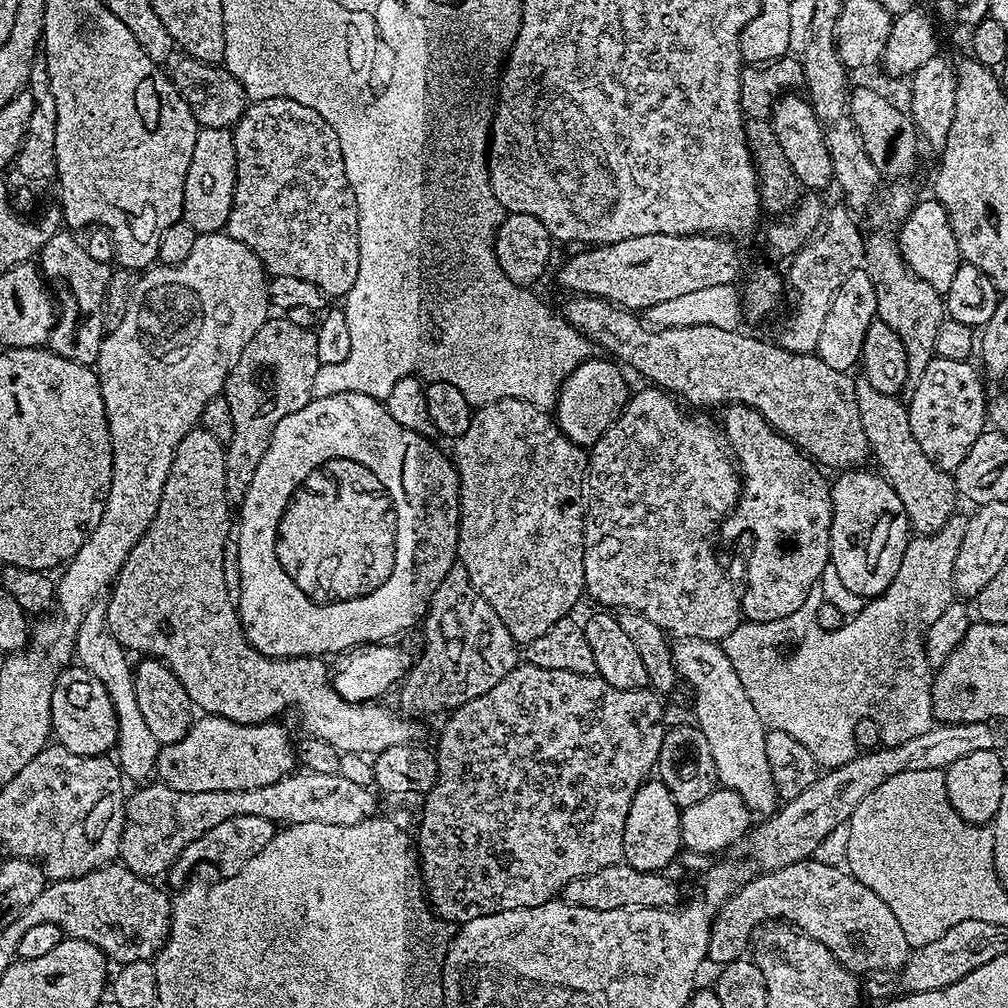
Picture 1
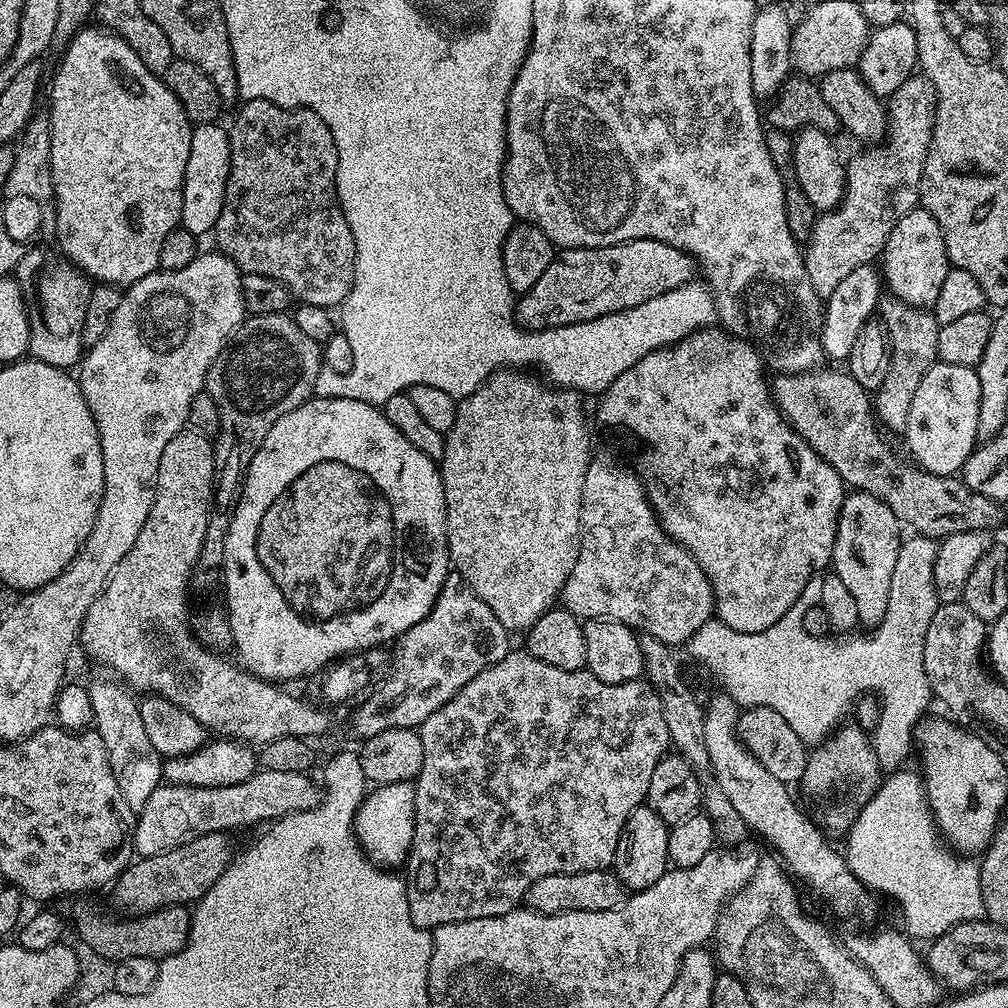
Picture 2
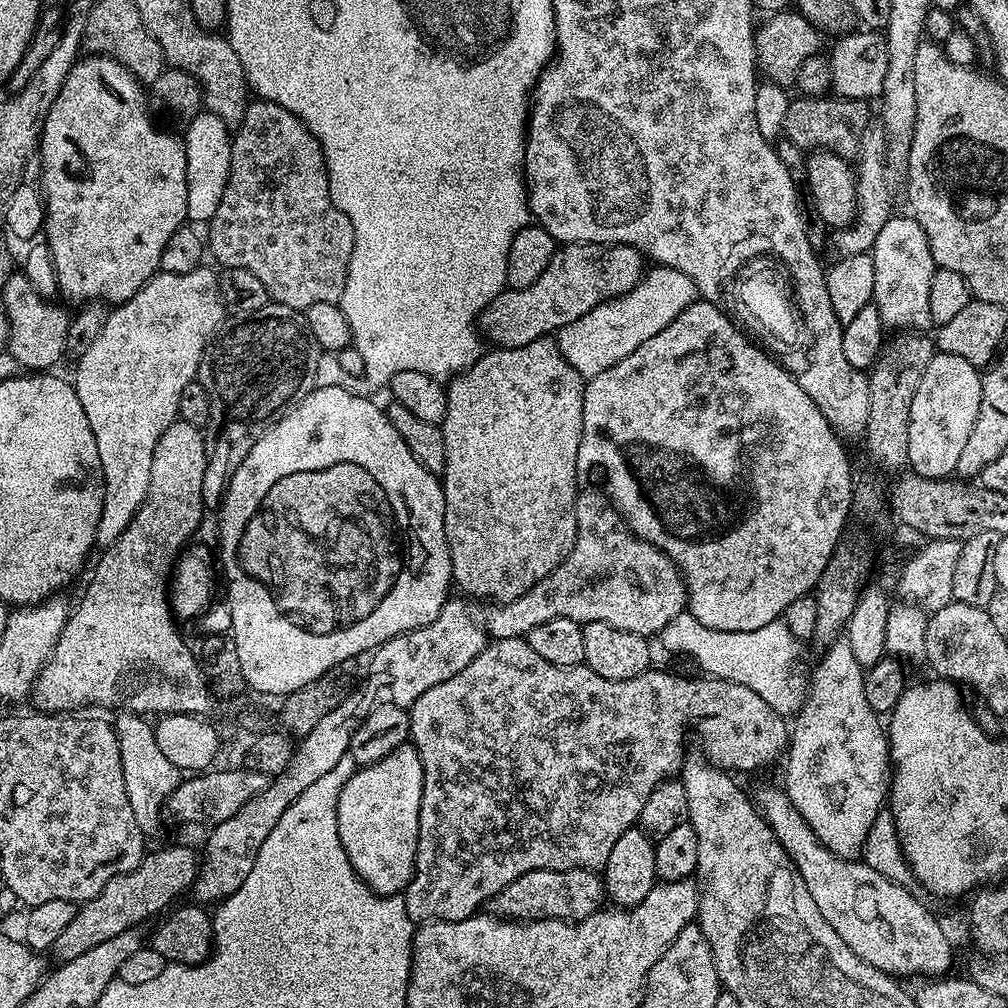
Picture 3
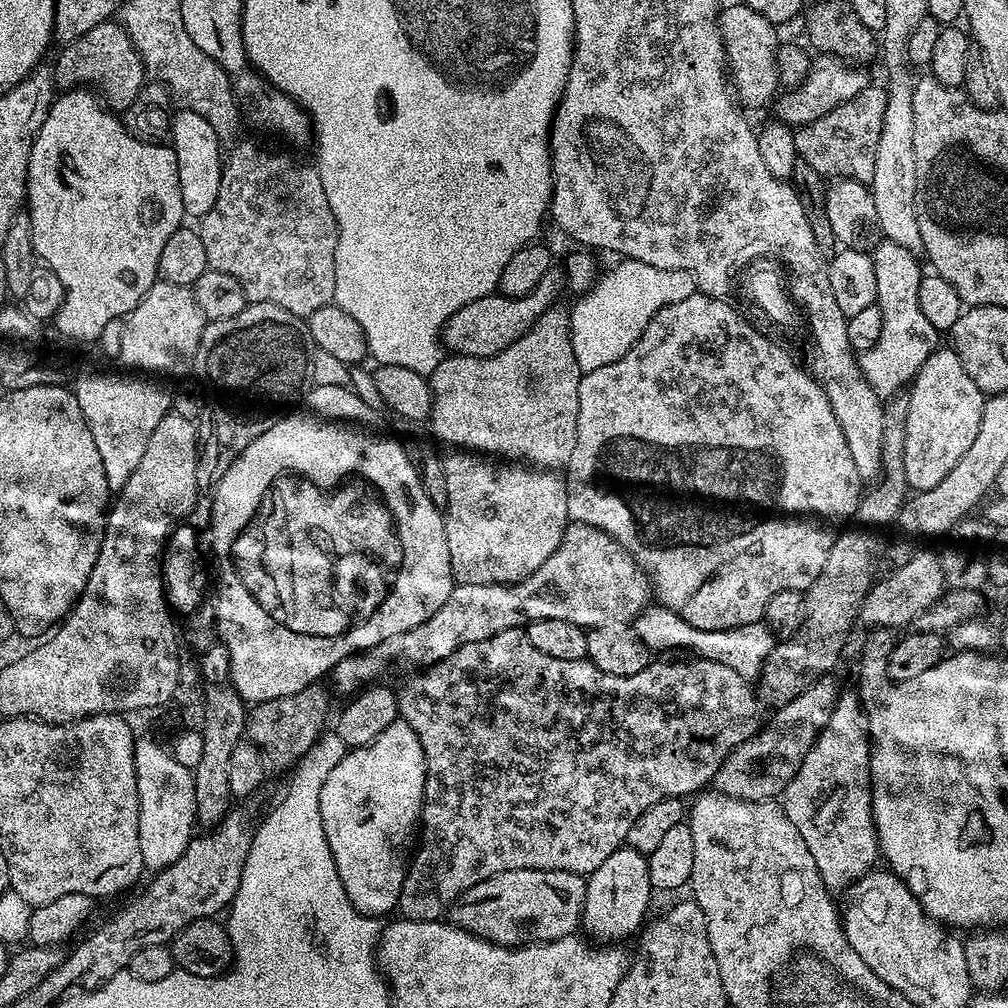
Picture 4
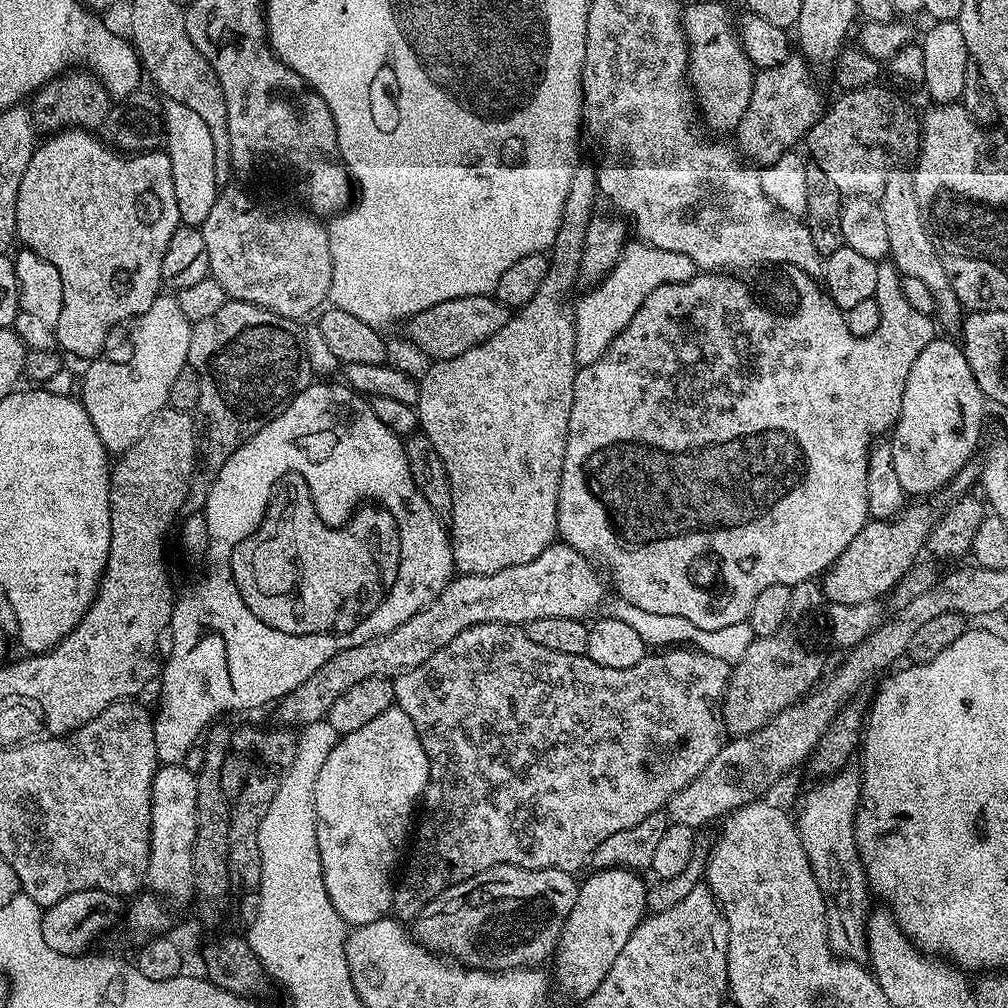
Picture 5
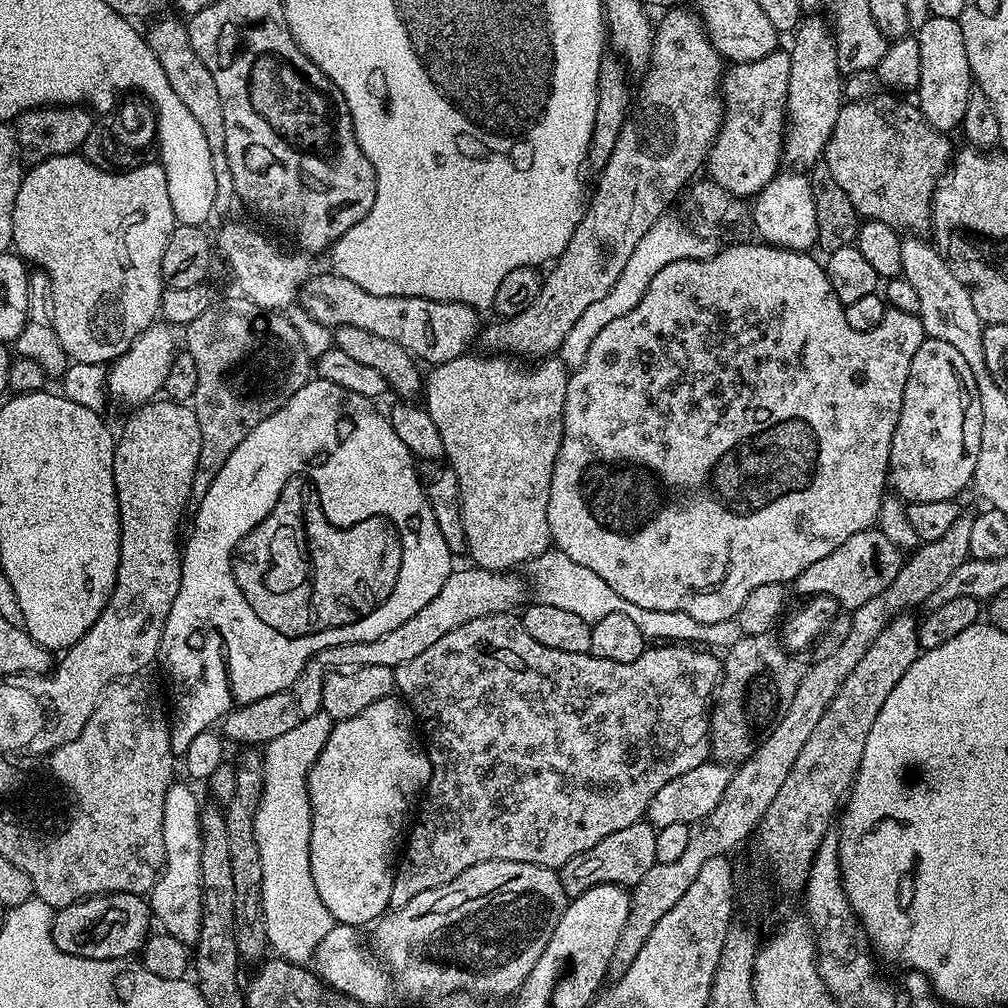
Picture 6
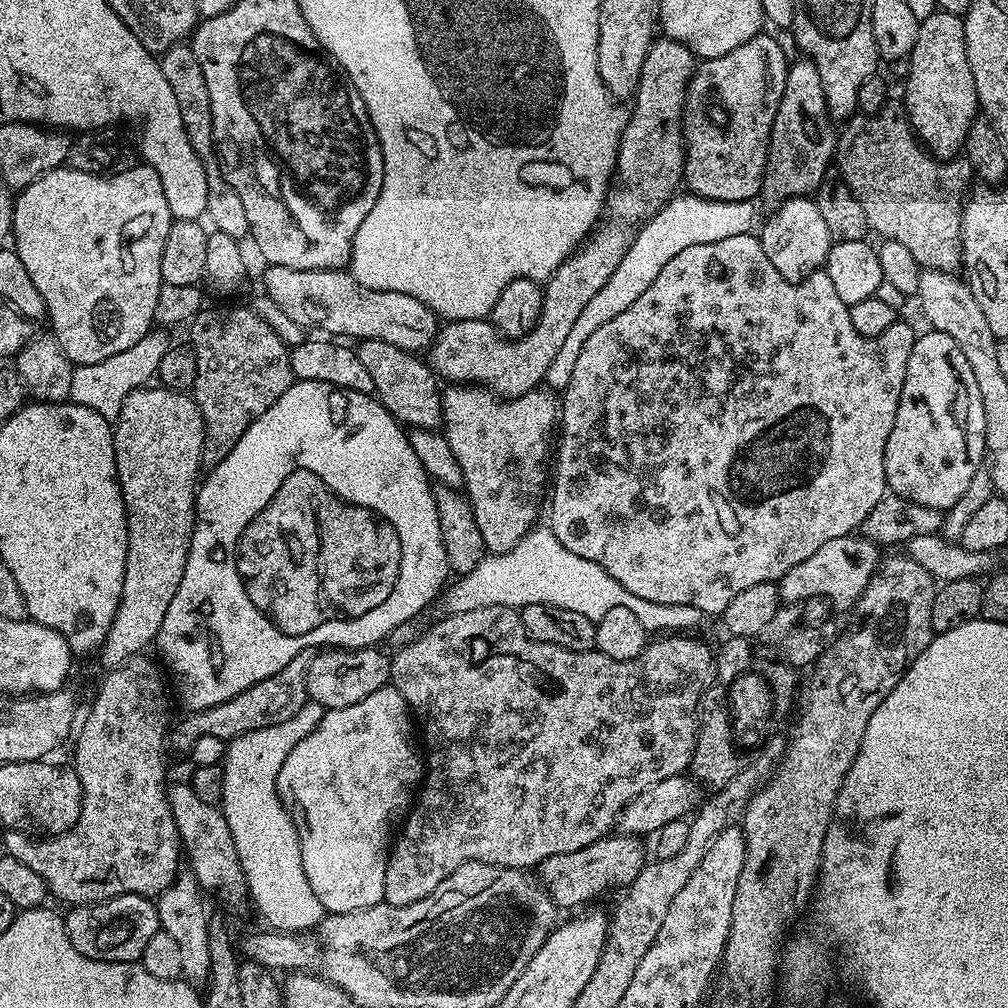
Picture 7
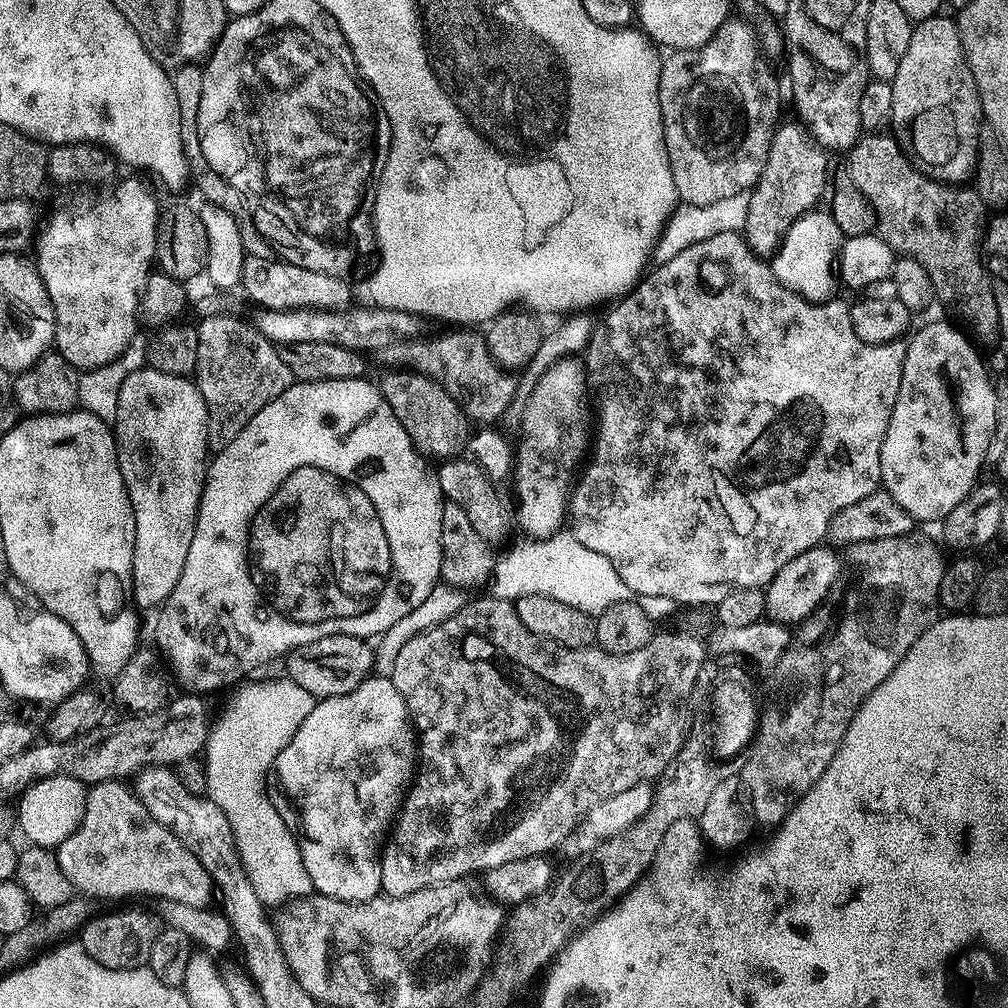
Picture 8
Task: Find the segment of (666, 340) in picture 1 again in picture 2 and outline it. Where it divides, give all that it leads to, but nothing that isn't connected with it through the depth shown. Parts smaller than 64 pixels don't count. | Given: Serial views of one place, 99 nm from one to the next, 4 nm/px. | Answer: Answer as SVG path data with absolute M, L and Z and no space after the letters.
M817 366L807 372L780 374L770 387L772 399L785 420L822 459L838 470L849 489L880 499L901 525L909 524L913 533L922 536L943 538L962 530L988 532L1003 522L1001 501L970 490L956 476L930 474L907 459L899 460L880 437L873 397L854 382L847 370L839 372L836 368L839 367Z

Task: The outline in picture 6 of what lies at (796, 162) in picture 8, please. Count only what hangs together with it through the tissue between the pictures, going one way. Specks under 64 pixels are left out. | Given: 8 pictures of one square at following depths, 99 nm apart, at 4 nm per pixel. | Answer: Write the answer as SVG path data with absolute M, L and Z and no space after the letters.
M812 14L801 19L799 28L794 33L792 48L788 52L788 57L792 65L790 66L790 82L788 83L788 106L786 109L786 131L784 133L783 159L788 160L789 165L812 166L823 157L824 147L828 145L830 134L838 122L838 114L842 107L842 73L838 66L838 54L836 53L836 43L832 37L832 30L829 21L823 15Z

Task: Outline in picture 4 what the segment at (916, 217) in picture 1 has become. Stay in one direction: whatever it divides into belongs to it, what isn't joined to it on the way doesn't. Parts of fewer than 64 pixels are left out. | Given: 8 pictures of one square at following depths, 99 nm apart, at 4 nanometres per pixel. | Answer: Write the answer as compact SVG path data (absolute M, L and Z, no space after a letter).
M881 239L878 245L878 290L876 305L882 310L882 335L870 350L859 353L860 369L873 390L882 398L891 398L907 389L915 380L920 367L934 354L941 343L941 333L930 326L918 307L918 282L922 269L917 253L898 246L898 242Z

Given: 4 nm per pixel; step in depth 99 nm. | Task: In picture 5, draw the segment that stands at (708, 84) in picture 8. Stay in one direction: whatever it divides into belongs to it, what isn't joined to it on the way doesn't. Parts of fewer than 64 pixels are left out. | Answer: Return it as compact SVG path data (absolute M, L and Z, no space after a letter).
M792 54L782 66L761 68L756 72L750 106L746 106L746 114L742 114L742 122L734 133L735 147L745 161L756 166L773 164L807 137L822 115L820 92L811 71L813 69L803 56Z

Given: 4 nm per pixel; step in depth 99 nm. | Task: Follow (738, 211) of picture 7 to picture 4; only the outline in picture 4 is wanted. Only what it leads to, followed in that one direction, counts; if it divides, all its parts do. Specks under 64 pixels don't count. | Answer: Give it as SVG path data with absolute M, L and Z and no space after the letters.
M627 258L618 263L610 272L603 273L571 307L571 345L581 373L618 362L618 358L636 344L658 310L682 302L682 298L690 298L698 291L693 276L686 274L686 270L658 270L658 266Z

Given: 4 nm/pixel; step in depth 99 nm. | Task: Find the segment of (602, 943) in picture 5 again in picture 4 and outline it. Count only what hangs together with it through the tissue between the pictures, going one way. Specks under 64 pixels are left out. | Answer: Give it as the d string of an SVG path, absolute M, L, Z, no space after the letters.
M621 846L618 850L614 850L614 854L610 854L610 858L606 858L606 862L602 862L602 866L598 866L598 870L588 873L586 877L583 931L588 931L587 935L596 942L624 942L620 940L626 939L636 931L636 933L641 931L645 923L644 915L647 914L648 907L652 904L652 895L654 895L654 889L650 882L647 855L633 848Z

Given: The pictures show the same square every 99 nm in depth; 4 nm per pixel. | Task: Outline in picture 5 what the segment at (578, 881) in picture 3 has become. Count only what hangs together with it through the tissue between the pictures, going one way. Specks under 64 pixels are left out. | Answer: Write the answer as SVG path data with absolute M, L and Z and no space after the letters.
M499 864L450 886L434 897L416 917L414 935L425 948L469 968L505 972L511 968L543 965L543 960L555 953L560 943L560 932L570 910L574 910L574 902L580 893L580 884L576 879L573 873L557 868L519 868Z

